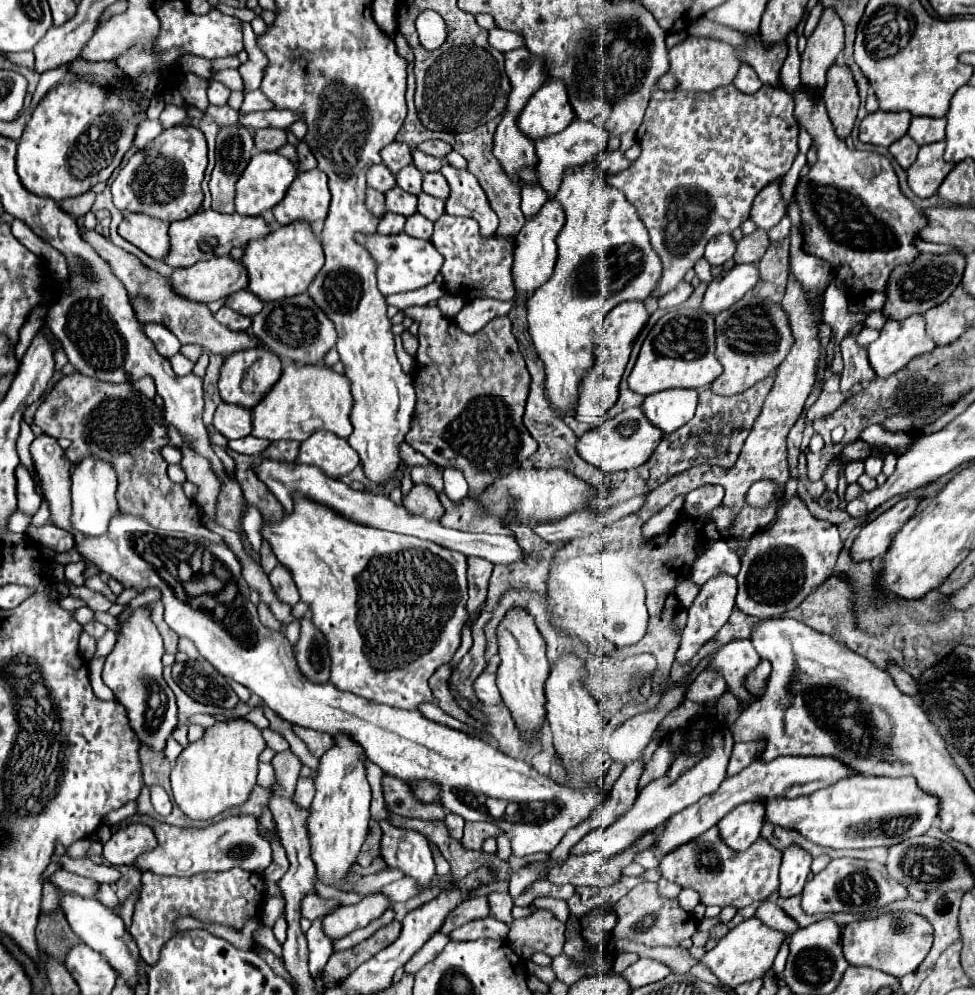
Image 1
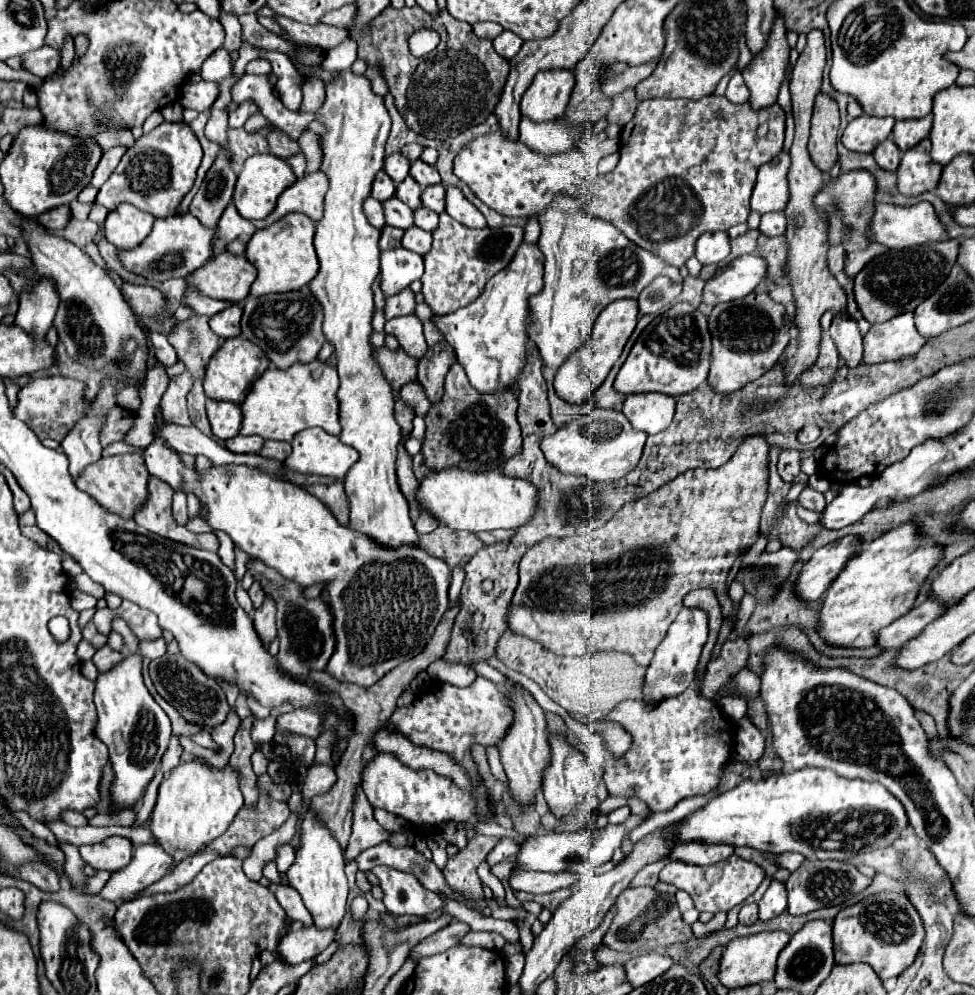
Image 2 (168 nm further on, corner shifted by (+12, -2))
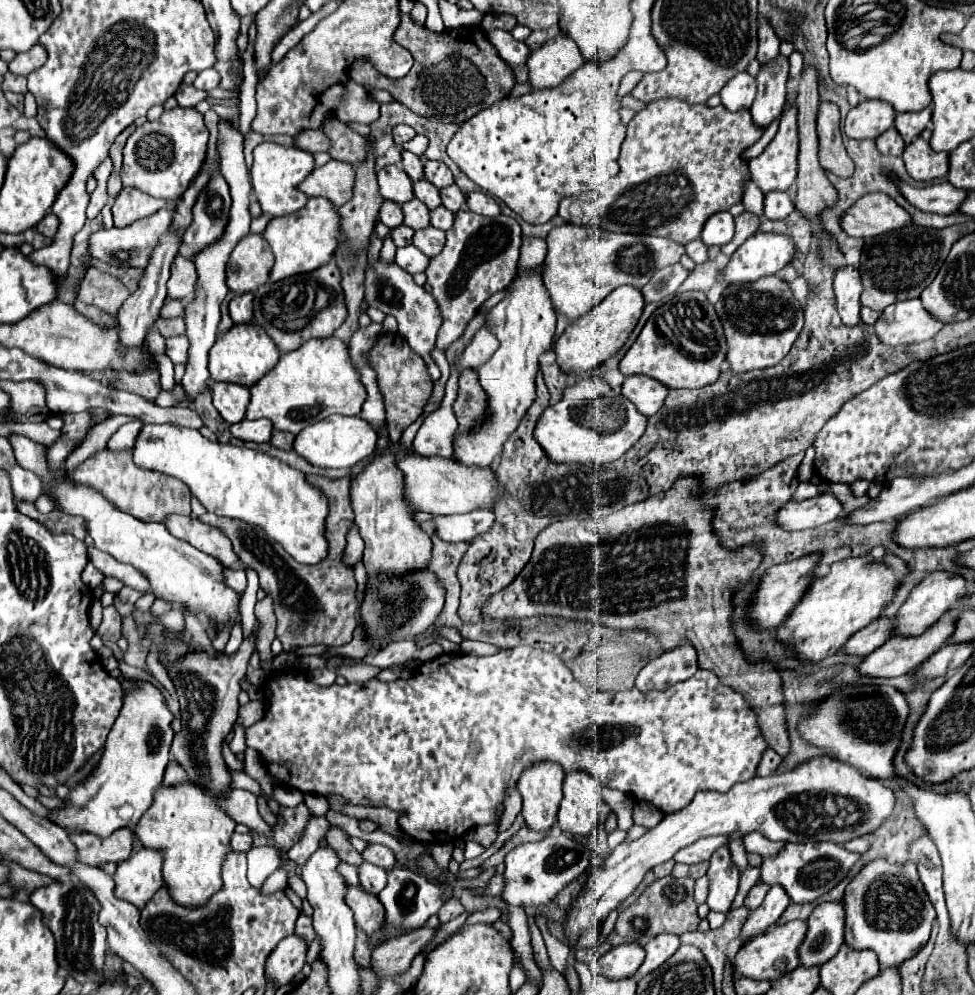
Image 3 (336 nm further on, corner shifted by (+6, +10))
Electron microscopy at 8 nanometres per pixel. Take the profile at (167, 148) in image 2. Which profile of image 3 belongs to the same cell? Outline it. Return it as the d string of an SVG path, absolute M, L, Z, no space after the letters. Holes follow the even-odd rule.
M174 108L164 112L158 120L146 122L132 132L124 148L122 182L134 186L150 196L164 200L178 200L188 188L190 180L198 176L206 160L208 128L196 108Z

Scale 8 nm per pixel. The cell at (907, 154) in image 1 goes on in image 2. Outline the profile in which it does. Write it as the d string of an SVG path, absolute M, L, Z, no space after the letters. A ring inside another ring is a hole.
M892 138L884 140L884 142L874 150L874 158L876 158L876 162L878 162L882 168L890 170L890 172L896 172L896 170L898 170L900 156L902 156L902 154L900 154L900 150L898 150L898 146L894 144Z

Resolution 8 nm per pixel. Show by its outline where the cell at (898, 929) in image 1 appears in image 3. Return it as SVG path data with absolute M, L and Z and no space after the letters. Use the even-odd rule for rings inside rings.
M886 858L868 862L848 884L844 894L846 944L874 950L882 966L900 966L914 956L930 938L936 918L934 906L920 882L916 864L890 864Z

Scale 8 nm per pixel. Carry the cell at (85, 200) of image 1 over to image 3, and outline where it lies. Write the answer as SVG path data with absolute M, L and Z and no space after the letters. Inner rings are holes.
M50 212L48 216L44 216L42 224L38 224L38 226L36 226L36 230L38 230L42 236L52 238L52 236L54 236L54 232L58 230L58 218L56 218L56 216Z

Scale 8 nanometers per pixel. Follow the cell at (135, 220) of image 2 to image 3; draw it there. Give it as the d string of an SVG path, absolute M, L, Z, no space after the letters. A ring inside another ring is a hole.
M122 188L122 192L116 196L116 202L112 206L112 214L114 214L114 226L122 228L126 224L132 224L134 220L152 216L154 212L158 212L160 208L166 206L166 200L162 198L154 198L138 188Z

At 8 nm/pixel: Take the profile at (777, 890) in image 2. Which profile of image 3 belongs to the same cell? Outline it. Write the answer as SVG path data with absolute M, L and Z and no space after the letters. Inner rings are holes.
M772 886L766 894L760 908L750 912L750 918L744 922L740 932L740 946L744 946L748 940L770 932L770 928L776 924L776 920L782 916L786 906L790 904L790 898L786 896L782 886Z

